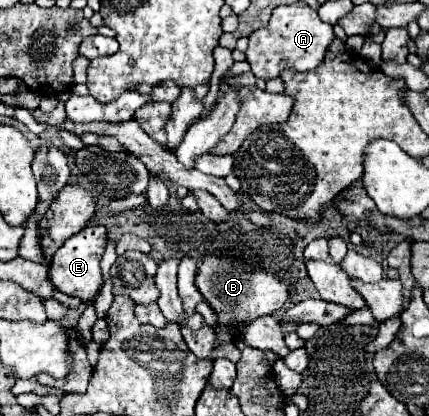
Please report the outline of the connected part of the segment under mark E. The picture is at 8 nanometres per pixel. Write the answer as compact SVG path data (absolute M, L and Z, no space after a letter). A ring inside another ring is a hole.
M87 226L85 230L81 230L79 234L71 236L59 250L55 250L53 254L53 262L49 266L49 276L51 282L57 290L61 290L63 294L69 296L77 296L83 302L89 302L97 296L103 278L101 278L101 268L99 268L99 260L103 256L103 248L107 242L107 232L105 226Z

